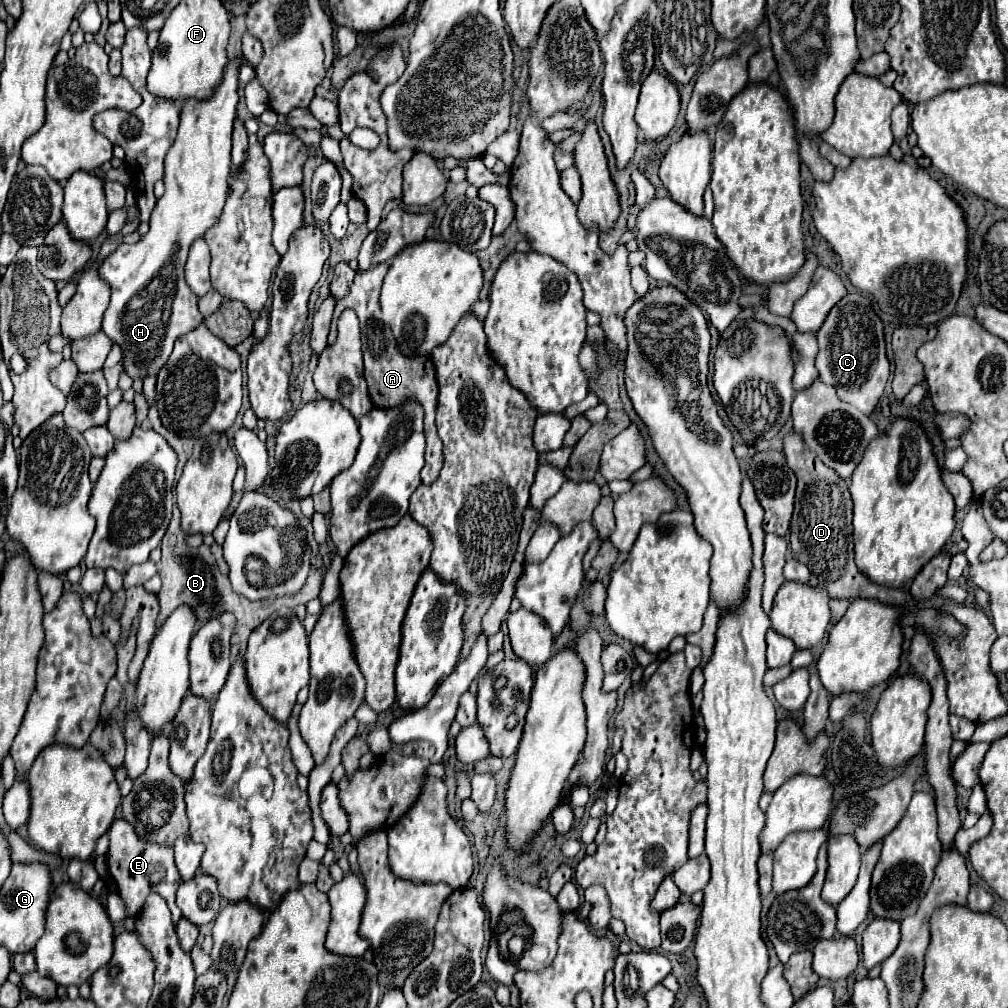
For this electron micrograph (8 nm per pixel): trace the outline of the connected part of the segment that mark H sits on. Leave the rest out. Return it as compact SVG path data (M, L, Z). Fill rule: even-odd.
M239 56L229 60L219 86L213 90L209 98L187 98L183 102L177 138L165 156L165 194L157 200L157 206L151 214L149 232L137 244L121 244L99 268L101 278L111 286L111 302L103 318L103 332L109 334L109 338L123 348L123 368L131 378L147 378L151 374L157 374L171 356L173 342L181 334L193 330L203 322L203 316L197 310L197 296L183 278L183 266L191 242L195 238L201 238L207 232L207 228L211 228L217 222L227 198L227 178L231 168L231 132L233 122L237 118L237 88L241 66L243 60Z

